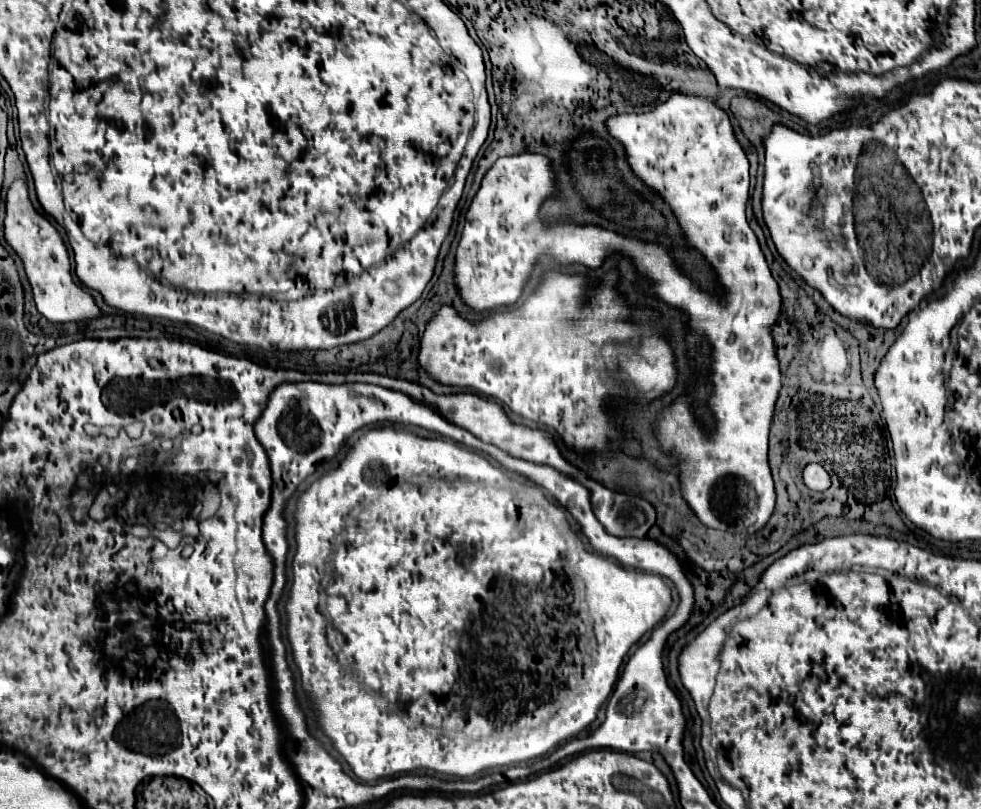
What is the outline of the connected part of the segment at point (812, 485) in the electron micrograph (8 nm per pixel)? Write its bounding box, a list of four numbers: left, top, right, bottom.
[803,463,831,491]

